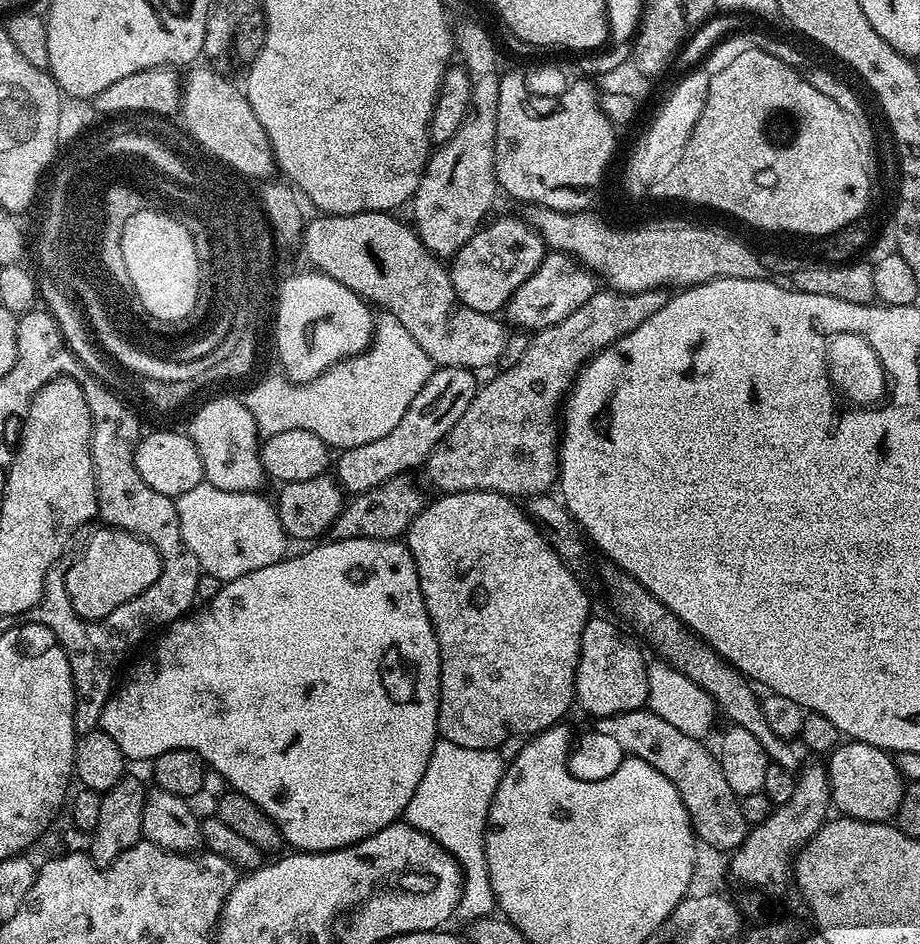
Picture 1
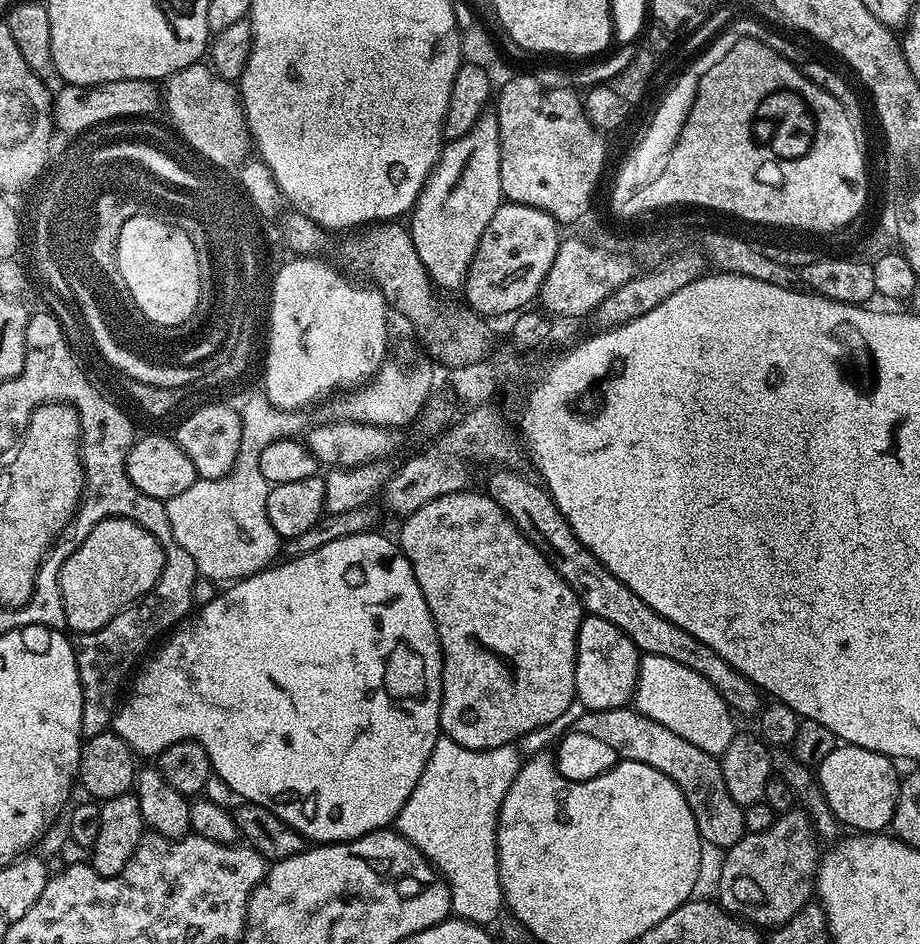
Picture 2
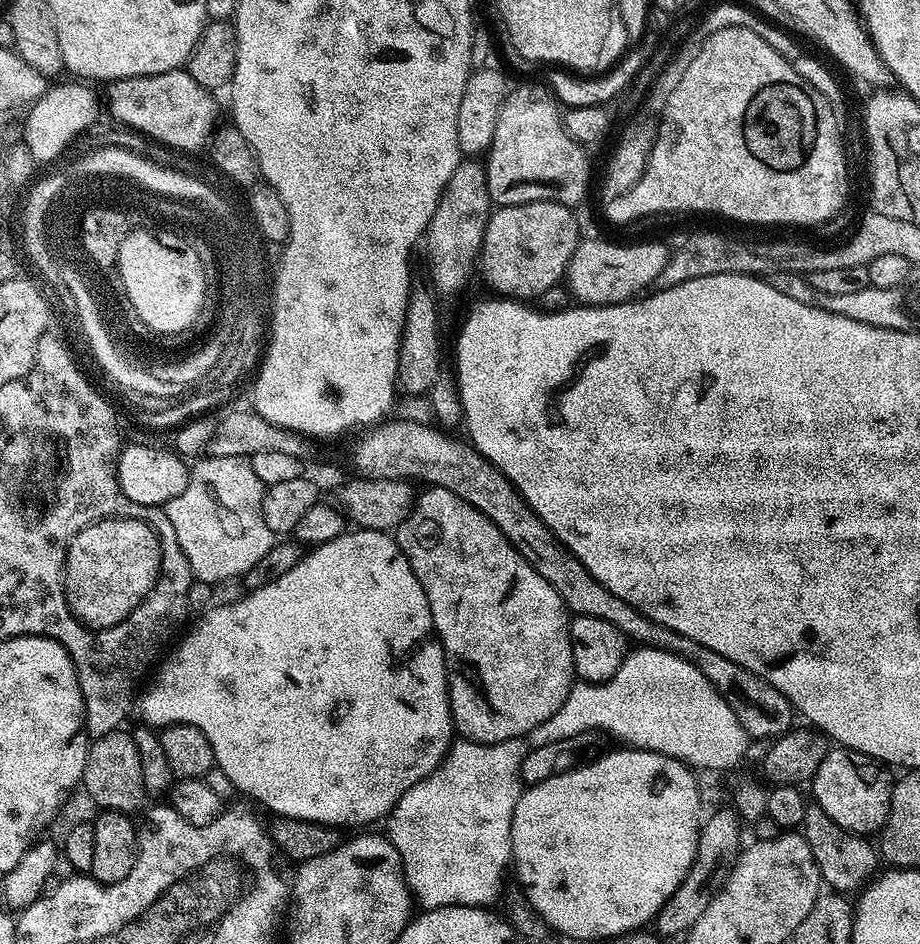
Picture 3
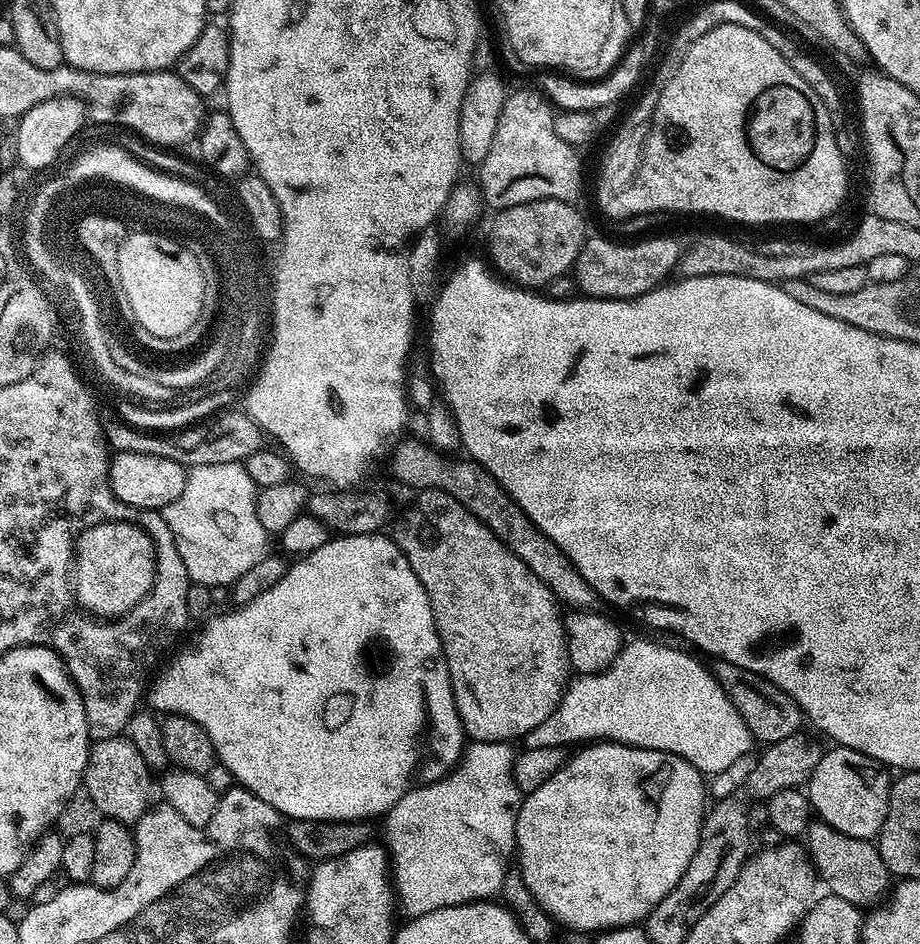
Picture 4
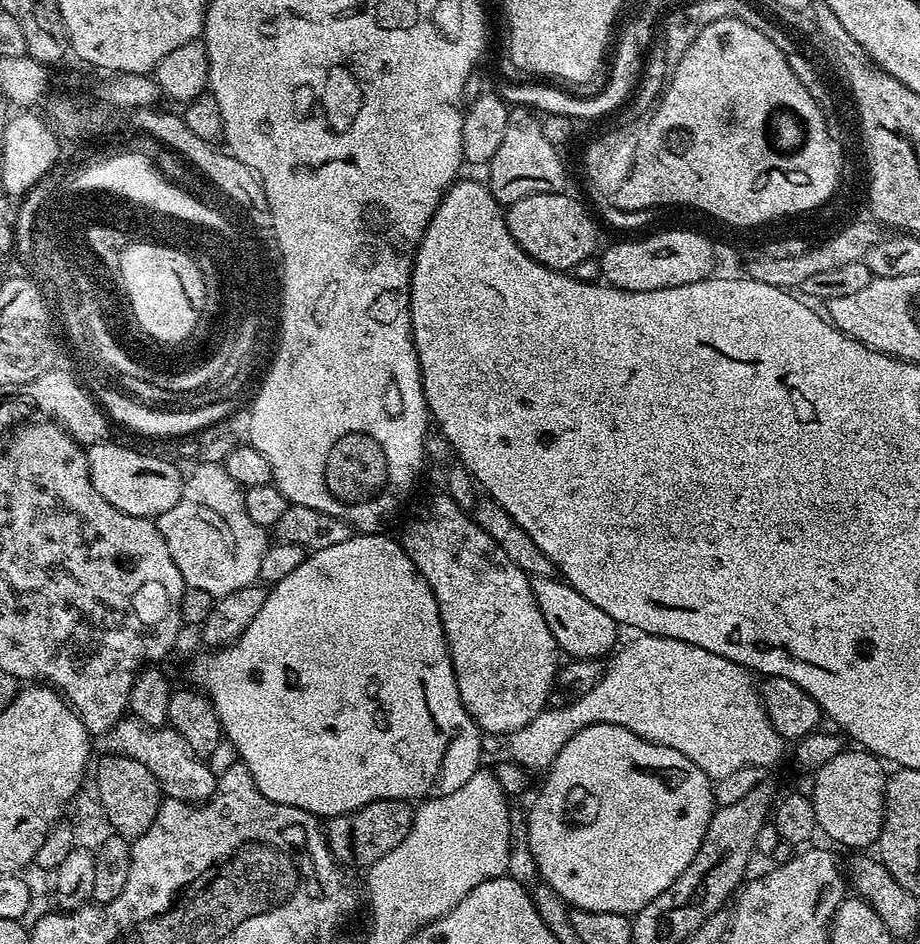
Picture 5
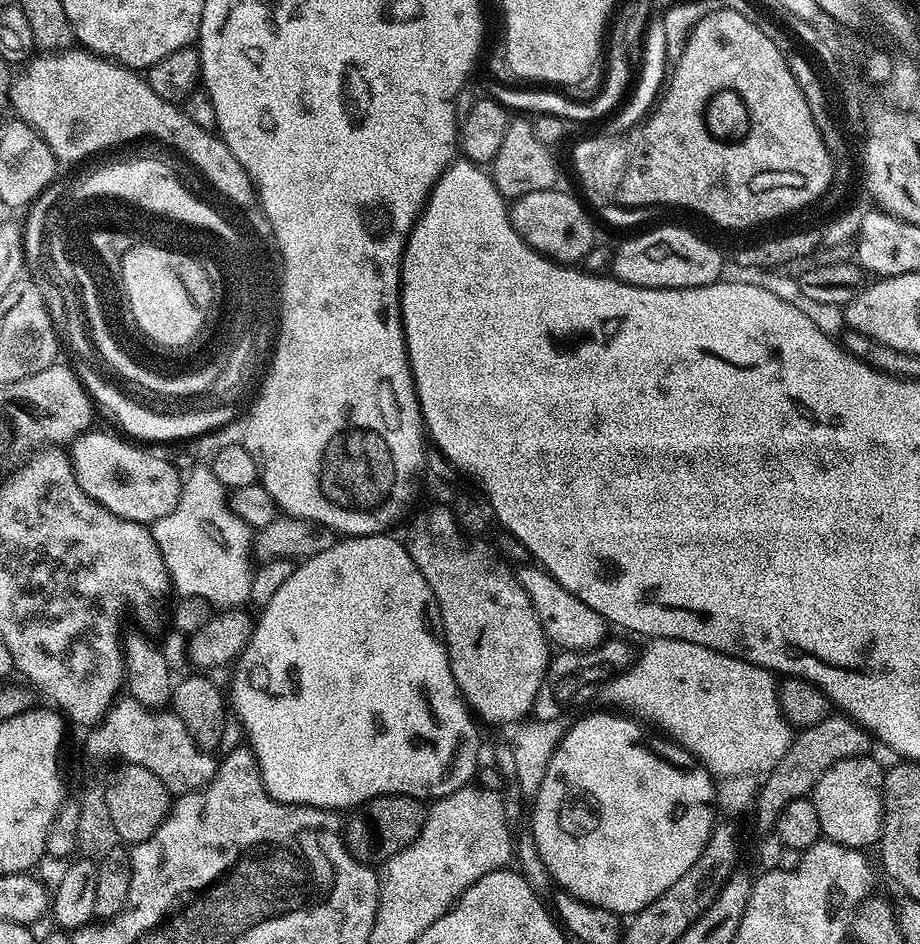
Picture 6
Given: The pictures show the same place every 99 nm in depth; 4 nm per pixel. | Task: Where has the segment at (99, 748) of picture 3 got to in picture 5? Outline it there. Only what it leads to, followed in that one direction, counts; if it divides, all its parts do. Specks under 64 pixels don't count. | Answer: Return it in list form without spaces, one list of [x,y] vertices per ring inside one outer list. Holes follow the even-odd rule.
[[[104,754],[101,757],[94,764],[96,797],[102,802],[102,810],[106,810],[106,818],[110,818],[113,833],[129,842],[137,840],[142,834],[146,834],[146,830],[150,830],[150,822],[154,822],[158,814],[162,799],[160,784],[152,771],[134,758],[115,754]]]

